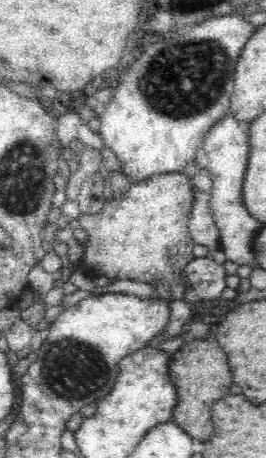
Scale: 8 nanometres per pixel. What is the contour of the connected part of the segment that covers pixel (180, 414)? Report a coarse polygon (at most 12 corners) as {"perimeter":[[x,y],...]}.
{"perimeter":[[214,336],[168,362],[173,421],[191,440],[214,432],[211,406],[232,376]]}

